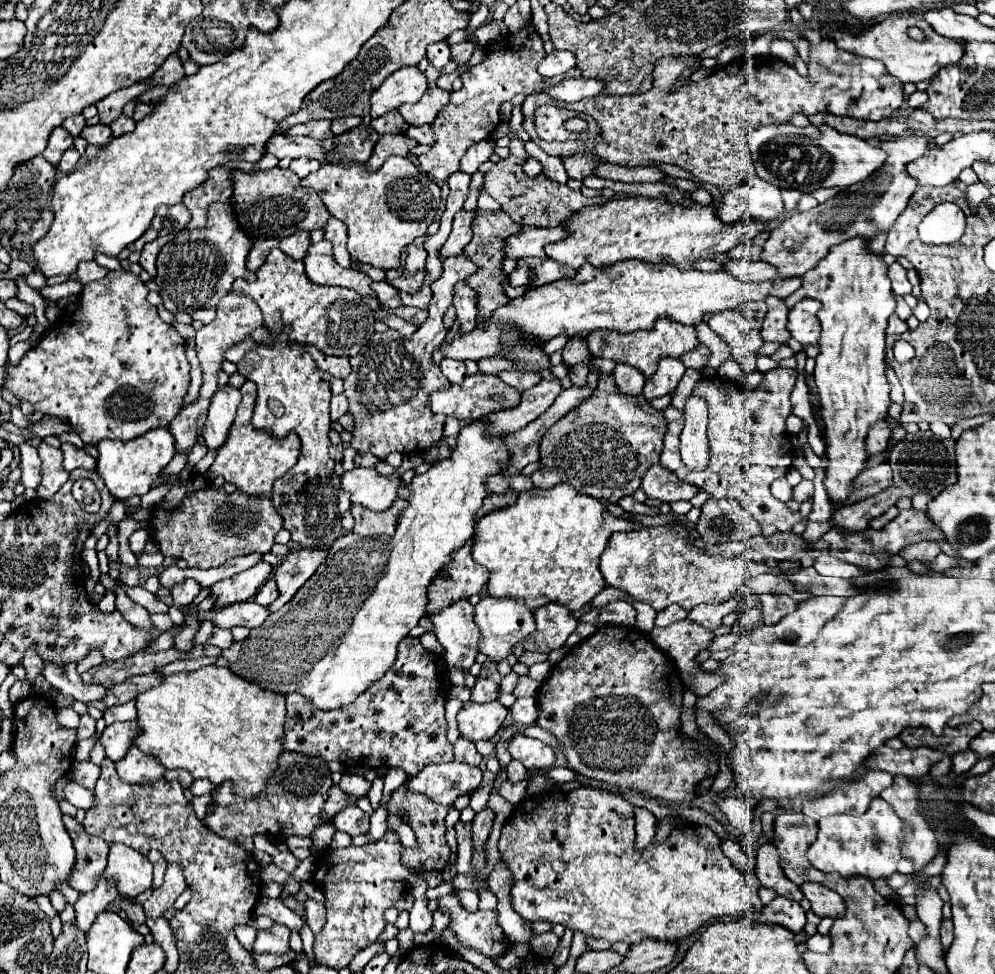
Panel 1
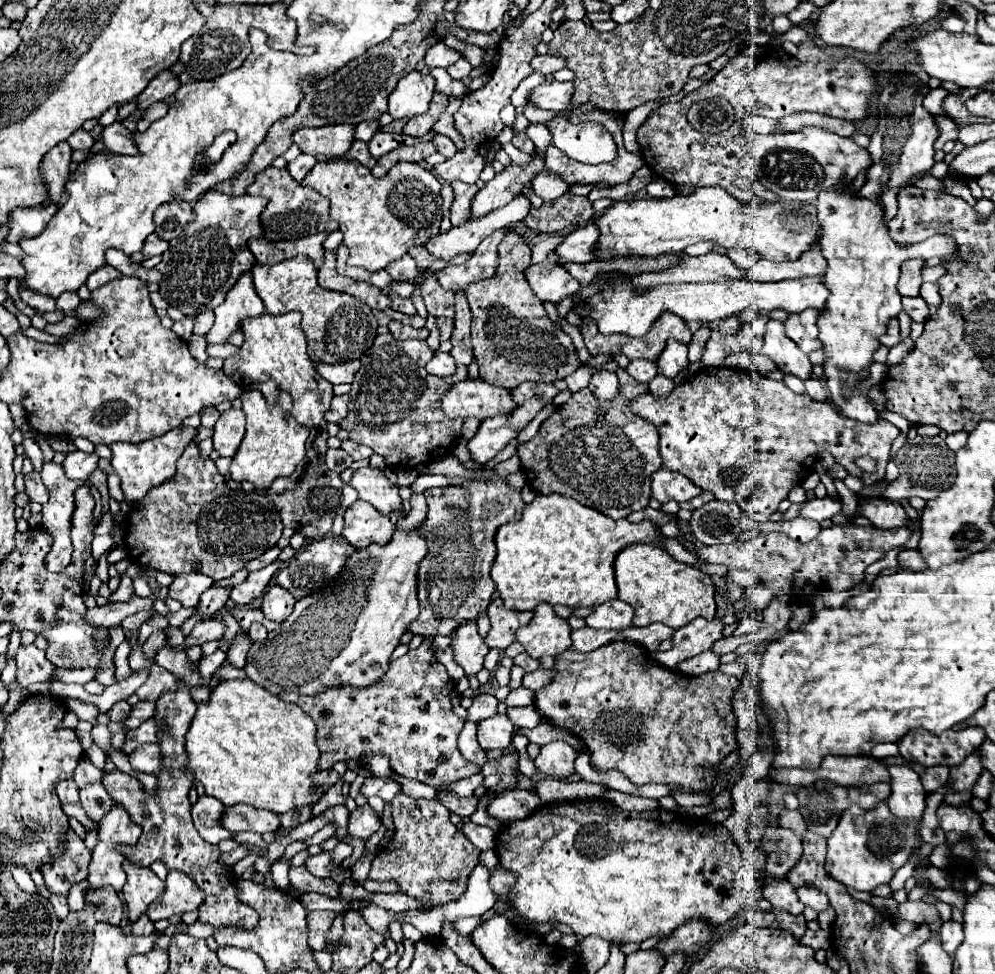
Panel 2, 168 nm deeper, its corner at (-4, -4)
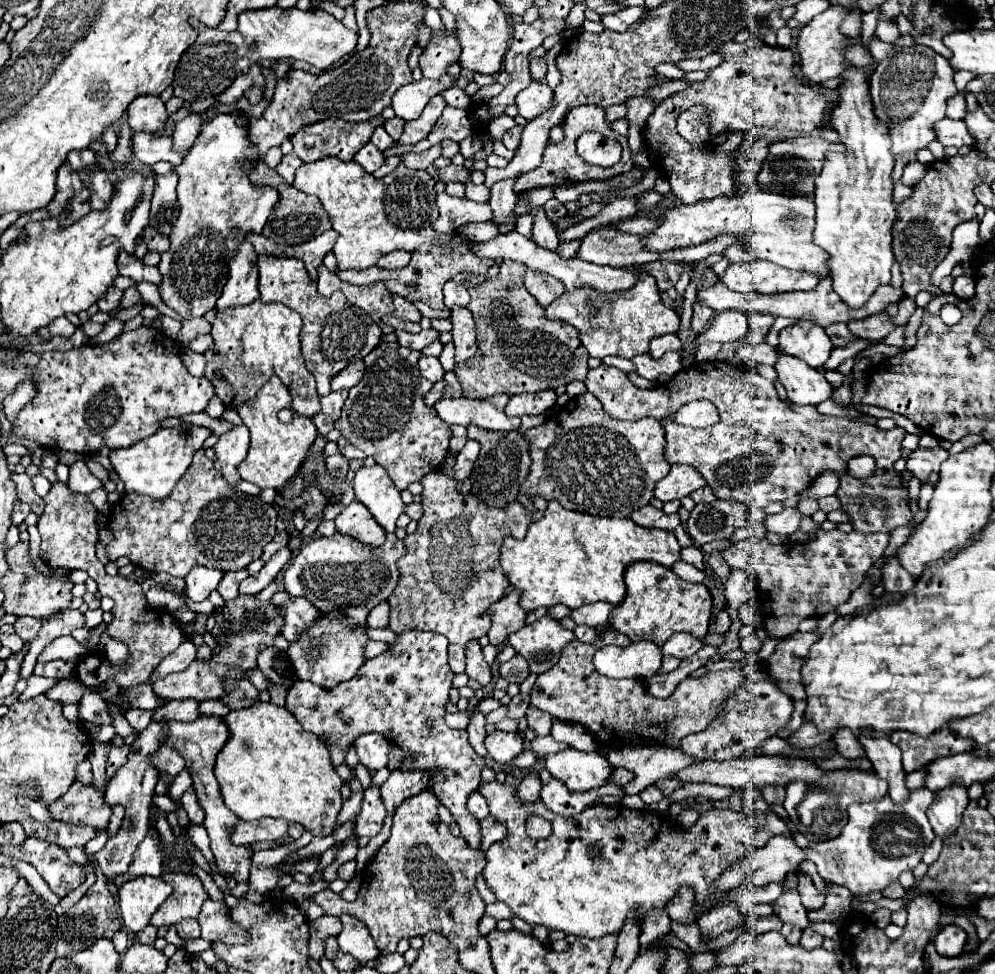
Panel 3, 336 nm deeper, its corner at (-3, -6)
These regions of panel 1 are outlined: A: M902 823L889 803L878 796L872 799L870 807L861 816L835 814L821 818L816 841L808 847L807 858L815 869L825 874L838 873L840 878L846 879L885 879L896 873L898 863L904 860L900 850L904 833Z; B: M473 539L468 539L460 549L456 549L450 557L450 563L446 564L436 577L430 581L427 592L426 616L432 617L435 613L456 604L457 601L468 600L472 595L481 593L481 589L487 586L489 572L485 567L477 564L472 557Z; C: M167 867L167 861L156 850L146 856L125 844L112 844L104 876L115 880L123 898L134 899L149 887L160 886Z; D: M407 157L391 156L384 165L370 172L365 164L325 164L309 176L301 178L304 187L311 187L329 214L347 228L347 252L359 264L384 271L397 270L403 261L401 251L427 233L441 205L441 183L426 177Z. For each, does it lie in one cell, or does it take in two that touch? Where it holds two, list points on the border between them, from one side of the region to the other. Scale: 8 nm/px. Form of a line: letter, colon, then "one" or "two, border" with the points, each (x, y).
A: one
B: one
C: two, border (147, 856), (146, 858), (153, 868), (152, 885)
D: one

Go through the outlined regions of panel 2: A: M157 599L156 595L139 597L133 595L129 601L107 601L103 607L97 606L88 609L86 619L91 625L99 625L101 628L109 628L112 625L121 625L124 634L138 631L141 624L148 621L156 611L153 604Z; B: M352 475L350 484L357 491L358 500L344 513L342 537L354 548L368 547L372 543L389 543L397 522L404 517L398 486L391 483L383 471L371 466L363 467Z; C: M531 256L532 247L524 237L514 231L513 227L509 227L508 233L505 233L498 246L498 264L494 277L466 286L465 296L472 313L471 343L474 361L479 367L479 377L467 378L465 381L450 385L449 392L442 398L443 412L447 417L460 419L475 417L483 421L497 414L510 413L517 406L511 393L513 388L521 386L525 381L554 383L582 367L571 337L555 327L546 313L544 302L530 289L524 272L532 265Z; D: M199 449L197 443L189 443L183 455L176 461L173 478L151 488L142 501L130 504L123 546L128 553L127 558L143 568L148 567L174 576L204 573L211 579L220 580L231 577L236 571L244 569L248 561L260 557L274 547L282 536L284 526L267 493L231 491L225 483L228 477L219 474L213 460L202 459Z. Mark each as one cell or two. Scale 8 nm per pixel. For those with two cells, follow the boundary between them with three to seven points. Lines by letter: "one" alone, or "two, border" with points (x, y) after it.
A: two, border (152, 608), (139, 610), (127, 616), (120, 624)
B: two, border (358, 500), (362, 499), (369, 502), (383, 514), (397, 509), (401, 510)
C: two, border (479, 376), (491, 384), (507, 388), (510, 391)
D: one

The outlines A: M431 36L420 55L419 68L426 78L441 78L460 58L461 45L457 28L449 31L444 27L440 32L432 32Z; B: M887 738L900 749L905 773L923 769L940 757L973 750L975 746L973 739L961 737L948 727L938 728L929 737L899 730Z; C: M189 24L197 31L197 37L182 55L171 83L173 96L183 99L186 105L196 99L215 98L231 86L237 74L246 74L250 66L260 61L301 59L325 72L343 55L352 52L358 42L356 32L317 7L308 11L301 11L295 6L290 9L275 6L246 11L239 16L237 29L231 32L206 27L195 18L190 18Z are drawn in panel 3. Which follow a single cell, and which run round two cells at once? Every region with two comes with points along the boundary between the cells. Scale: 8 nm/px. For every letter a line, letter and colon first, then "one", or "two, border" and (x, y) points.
A: one
B: one
C: one

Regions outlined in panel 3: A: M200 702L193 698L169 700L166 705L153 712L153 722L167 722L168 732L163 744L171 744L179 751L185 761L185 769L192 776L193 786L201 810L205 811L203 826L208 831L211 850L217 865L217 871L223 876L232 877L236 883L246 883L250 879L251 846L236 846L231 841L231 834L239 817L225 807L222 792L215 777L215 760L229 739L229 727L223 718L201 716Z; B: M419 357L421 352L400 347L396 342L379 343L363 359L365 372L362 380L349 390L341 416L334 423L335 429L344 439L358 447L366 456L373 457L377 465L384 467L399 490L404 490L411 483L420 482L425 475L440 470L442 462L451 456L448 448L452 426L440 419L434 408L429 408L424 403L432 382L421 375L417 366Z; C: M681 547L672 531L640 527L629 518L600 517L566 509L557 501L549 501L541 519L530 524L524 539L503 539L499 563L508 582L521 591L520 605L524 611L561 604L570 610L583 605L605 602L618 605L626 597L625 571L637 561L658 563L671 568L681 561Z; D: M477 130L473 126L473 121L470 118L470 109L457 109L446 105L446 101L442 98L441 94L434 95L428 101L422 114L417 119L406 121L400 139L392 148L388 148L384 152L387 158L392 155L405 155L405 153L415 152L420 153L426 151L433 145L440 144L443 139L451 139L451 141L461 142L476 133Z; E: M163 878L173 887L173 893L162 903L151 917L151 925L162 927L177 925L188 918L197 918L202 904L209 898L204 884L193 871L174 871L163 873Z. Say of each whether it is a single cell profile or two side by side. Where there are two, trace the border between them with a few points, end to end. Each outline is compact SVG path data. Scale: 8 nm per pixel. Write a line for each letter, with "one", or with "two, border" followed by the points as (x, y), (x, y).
A: two, border (200, 715), (192, 721), (173, 720), (167, 722)
B: one
C: one
D: two, border (446, 105), (425, 137), (413, 144), (398, 142)
E: one

